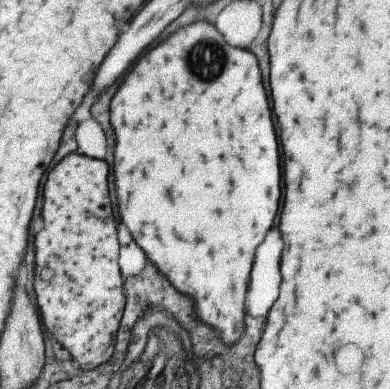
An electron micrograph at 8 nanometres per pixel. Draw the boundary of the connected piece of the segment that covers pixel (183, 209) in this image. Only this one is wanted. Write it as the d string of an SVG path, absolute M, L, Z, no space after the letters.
M196 20L186 27L176 29L172 35L168 35L160 45L146 51L142 57L136 59L136 65L124 75L122 83L118 85L116 93L110 99L110 125L116 133L116 145L114 145L114 167L112 177L116 185L116 199L118 199L118 213L120 221L126 225L128 233L132 235L134 243L144 251L146 259L170 281L170 285L194 297L194 309L196 317L214 327L219 338L227 345L236 343L236 339L242 333L242 321L244 321L244 293L248 287L248 273L254 257L254 249L264 239L266 231L270 229L276 211L278 211L278 199L280 199L280 159L278 159L278 143L274 135L274 127L270 121L270 111L266 105L266 93L262 89L260 71L254 55L246 49L234 49L234 46L226 45L224 36L212 25L204 20Z

